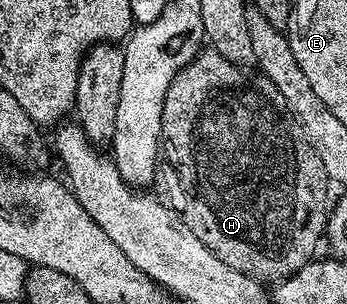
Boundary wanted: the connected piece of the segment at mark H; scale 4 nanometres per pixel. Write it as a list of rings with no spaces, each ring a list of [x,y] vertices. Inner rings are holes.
[[[204,48],[194,60],[190,60],[190,64],[186,64],[186,68],[182,68],[182,72],[178,72],[178,76],[174,76],[162,104],[160,161],[156,164],[154,190],[160,201],[179,216],[182,224],[186,224],[186,228],[190,228],[190,232],[194,232],[194,236],[198,236],[198,240],[202,240],[202,244],[206,244],[206,248],[210,248],[210,252],[222,260],[222,264],[230,264],[234,272],[242,272],[261,284],[283,282],[297,274],[307,262],[317,257],[316,245],[325,237],[330,213],[328,186],[330,179],[322,168],[322,160],[318,160],[318,152],[308,143],[295,116],[289,112],[286,100],[282,100],[282,92],[278,92],[278,88],[274,88],[274,84],[270,84],[270,80],[263,74],[226,60],[226,56],[217,50]]]

